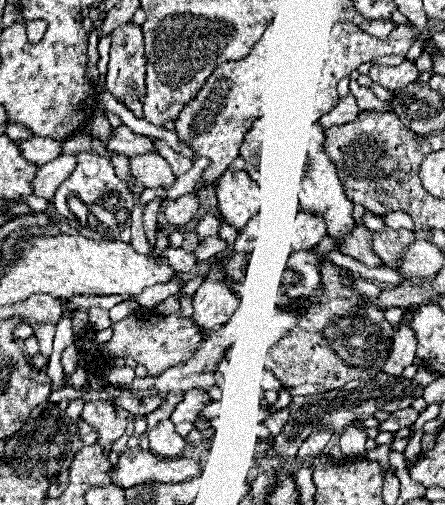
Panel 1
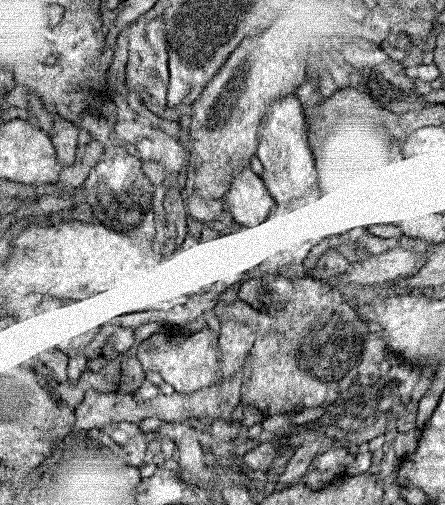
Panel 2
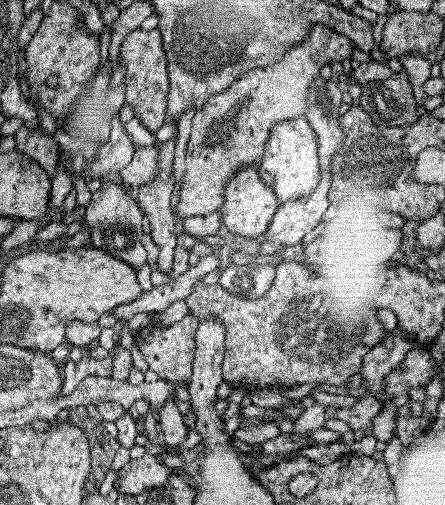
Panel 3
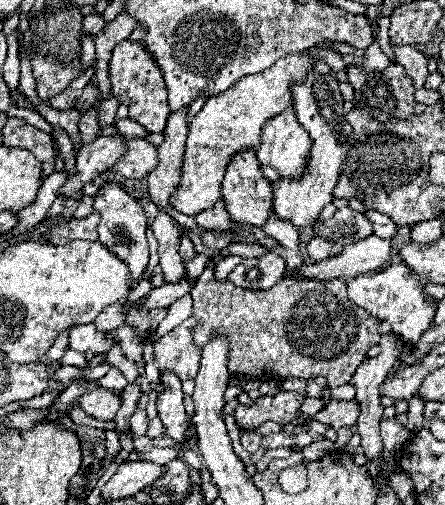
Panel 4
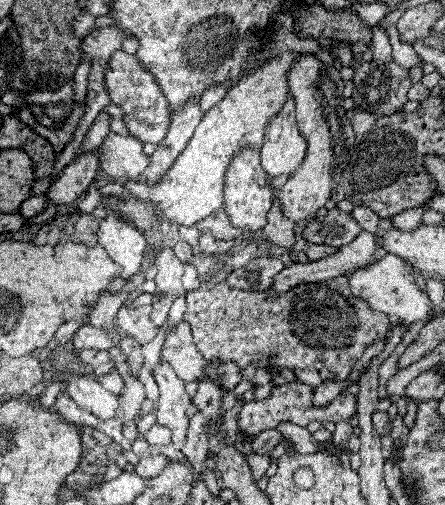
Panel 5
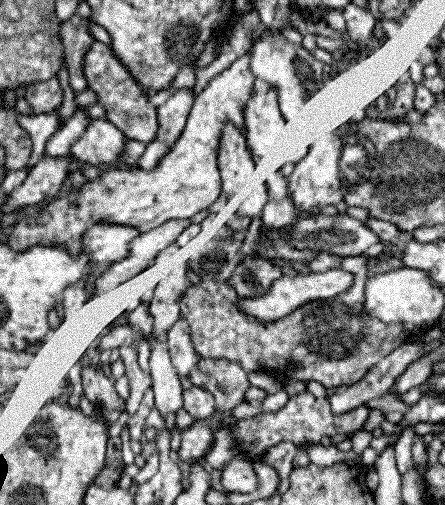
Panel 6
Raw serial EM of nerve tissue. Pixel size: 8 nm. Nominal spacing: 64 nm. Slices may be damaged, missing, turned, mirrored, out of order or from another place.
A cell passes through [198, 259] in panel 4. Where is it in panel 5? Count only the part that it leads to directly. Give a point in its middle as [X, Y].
[190, 279]

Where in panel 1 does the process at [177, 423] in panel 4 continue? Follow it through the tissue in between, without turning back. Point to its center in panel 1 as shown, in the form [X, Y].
[164, 440]

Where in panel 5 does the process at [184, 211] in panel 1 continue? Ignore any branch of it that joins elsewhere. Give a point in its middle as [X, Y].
[219, 225]

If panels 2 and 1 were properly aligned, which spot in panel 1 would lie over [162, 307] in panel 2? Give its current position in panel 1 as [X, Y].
[132, 289]

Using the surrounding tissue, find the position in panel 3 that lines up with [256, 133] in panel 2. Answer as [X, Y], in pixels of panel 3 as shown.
[265, 148]

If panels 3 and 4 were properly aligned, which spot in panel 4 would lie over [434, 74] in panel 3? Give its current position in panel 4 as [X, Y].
[435, 66]

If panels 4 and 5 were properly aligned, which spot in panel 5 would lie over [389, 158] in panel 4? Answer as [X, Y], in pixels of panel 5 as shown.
[379, 154]

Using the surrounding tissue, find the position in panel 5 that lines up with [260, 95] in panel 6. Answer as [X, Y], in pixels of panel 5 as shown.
[283, 107]

